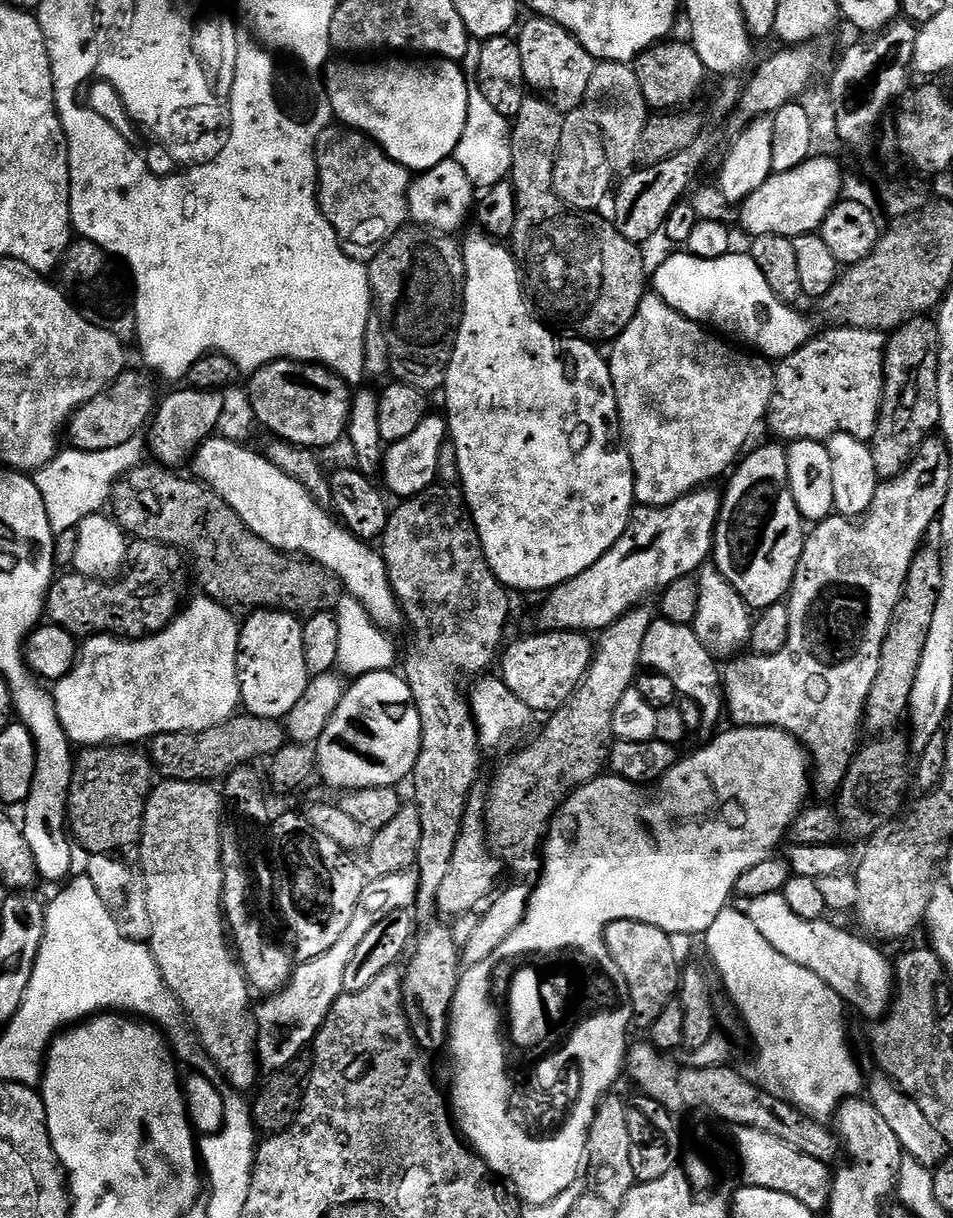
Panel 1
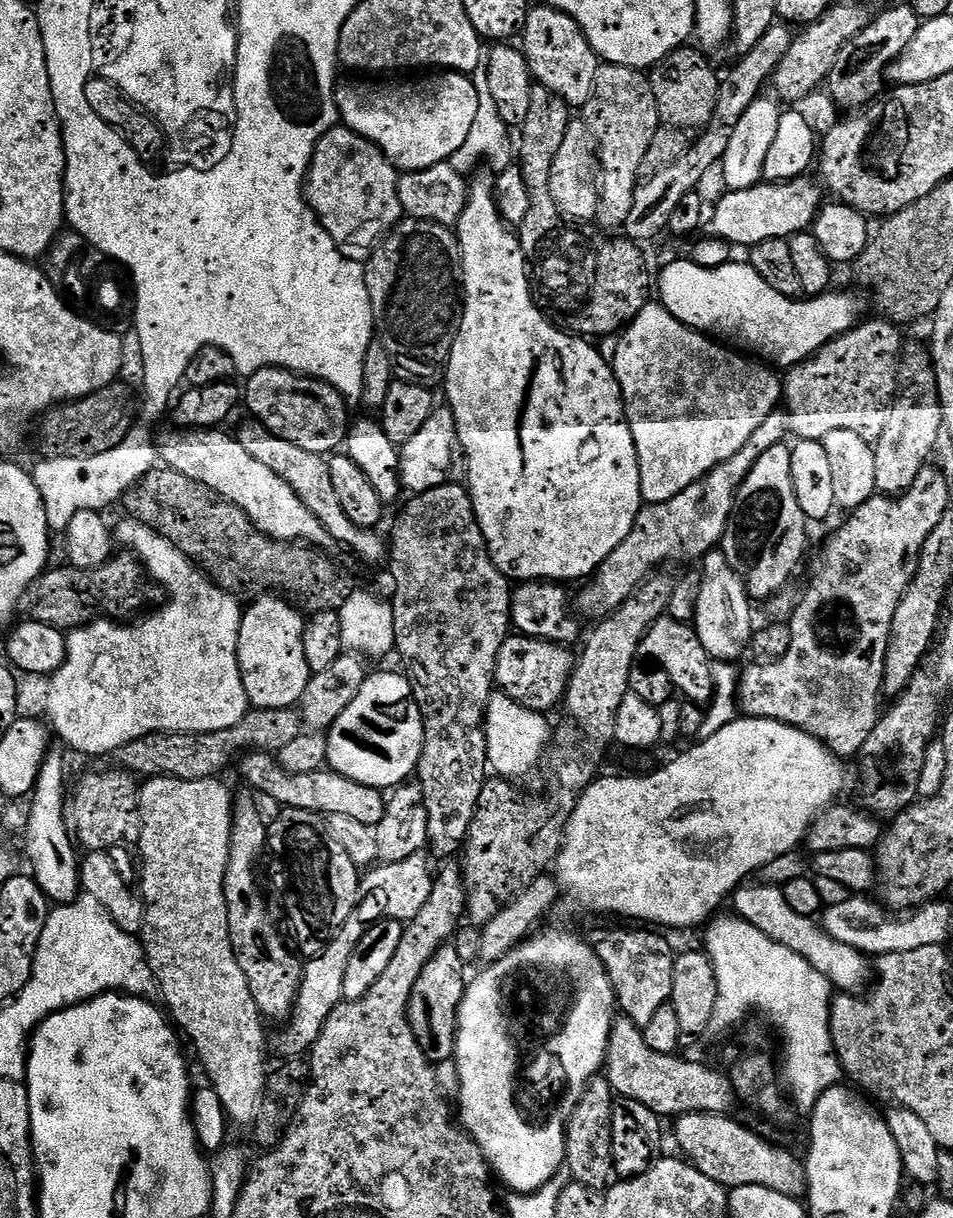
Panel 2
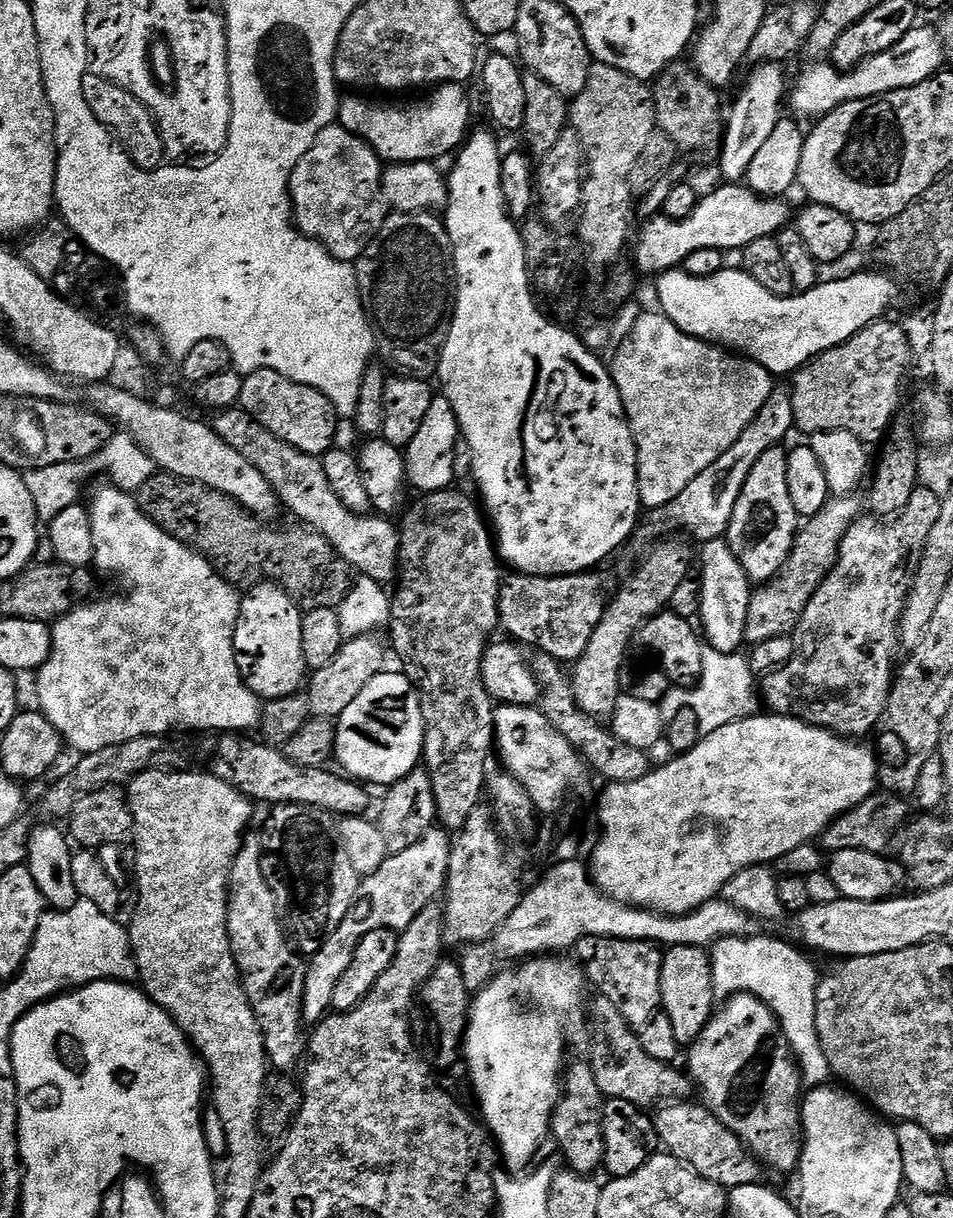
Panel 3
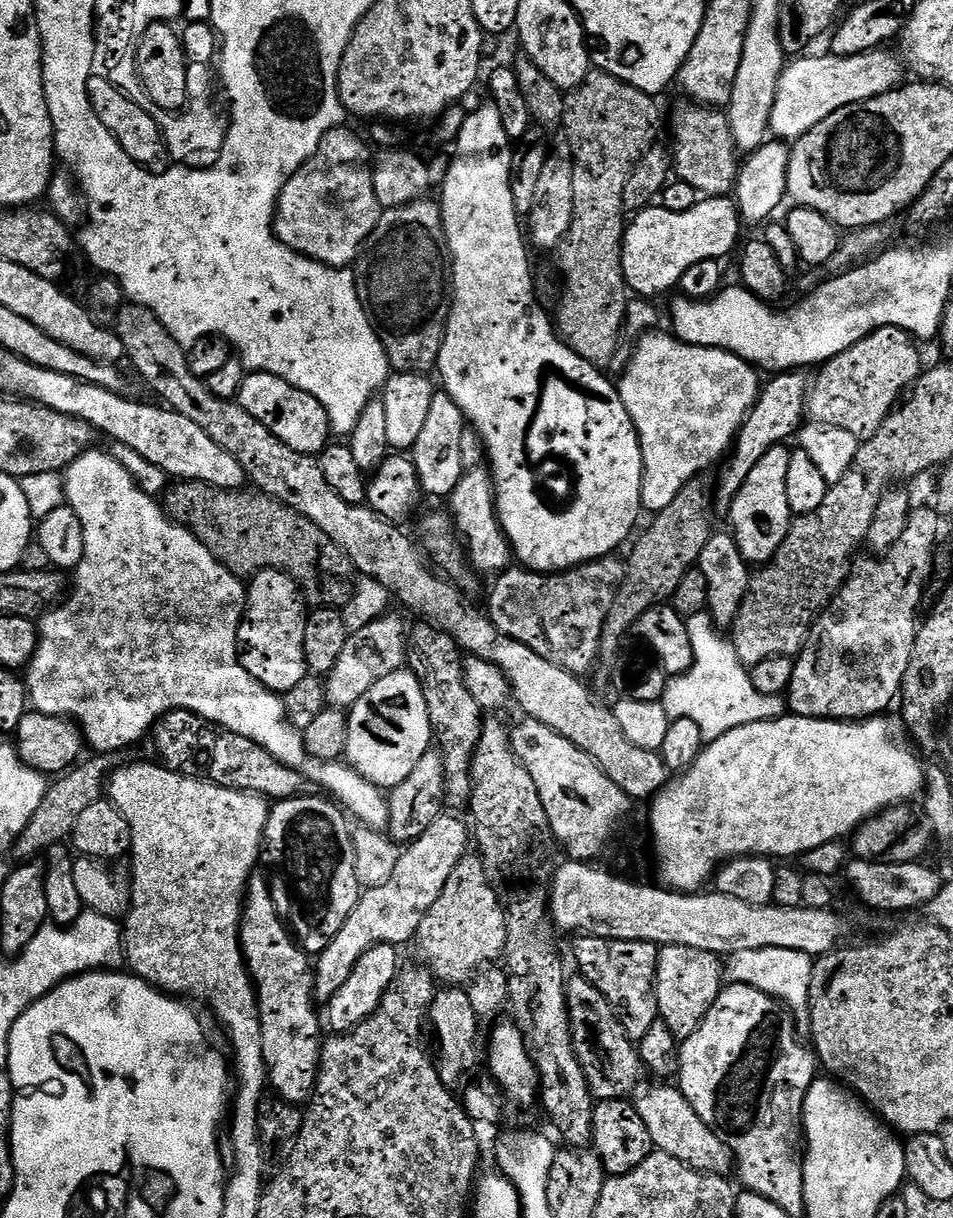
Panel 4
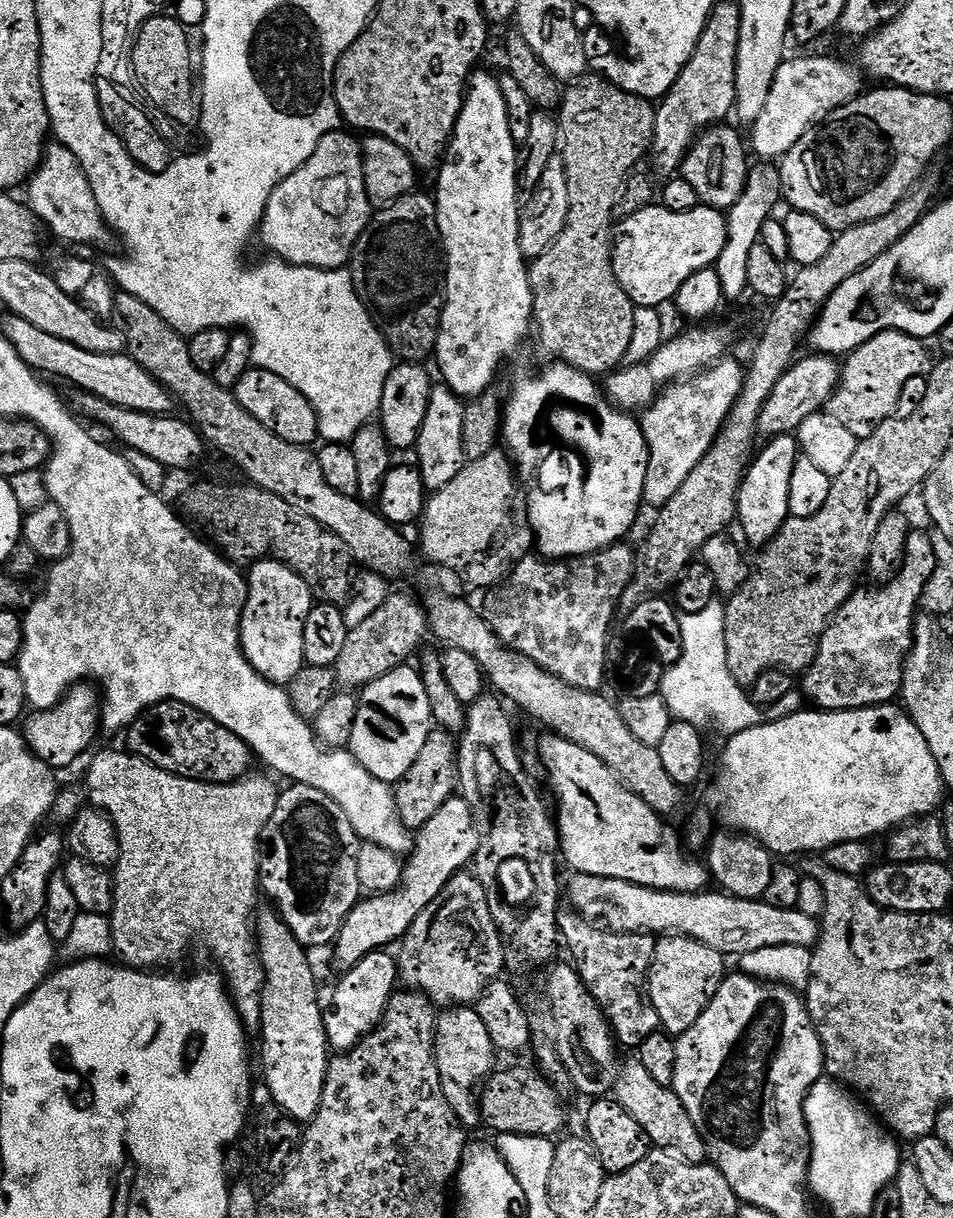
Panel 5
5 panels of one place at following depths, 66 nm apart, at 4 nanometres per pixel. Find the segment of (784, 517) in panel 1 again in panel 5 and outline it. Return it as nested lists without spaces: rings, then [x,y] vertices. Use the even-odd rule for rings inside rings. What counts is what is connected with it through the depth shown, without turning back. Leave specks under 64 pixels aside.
[[[795,435],[773,436],[767,441],[764,449],[755,453],[754,459],[744,473],[744,481],[740,487],[740,497],[736,507],[738,528],[752,544],[763,546],[782,530],[782,526],[790,519],[790,474],[794,474],[794,462],[798,455]]]

